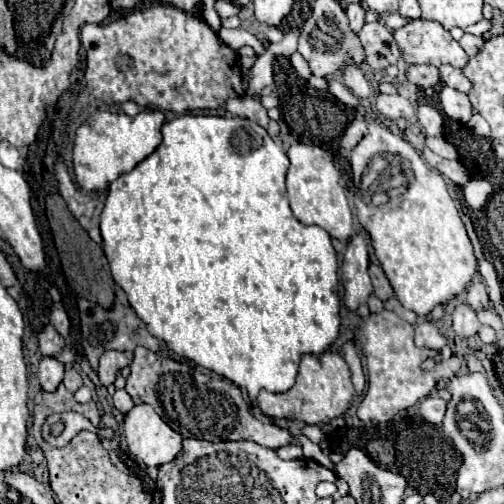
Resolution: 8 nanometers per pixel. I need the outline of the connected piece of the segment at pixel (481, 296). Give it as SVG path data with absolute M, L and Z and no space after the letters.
M472 281L468 285L468 305L474 309L474 311L480 311L484 307L490 305L490 299L488 299L488 291L486 291L486 285L482 281Z

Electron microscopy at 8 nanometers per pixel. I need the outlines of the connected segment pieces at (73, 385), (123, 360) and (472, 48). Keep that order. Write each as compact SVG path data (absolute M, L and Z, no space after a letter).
M68 367L66 369L66 375L64 375L64 385L66 385L66 389L68 391L76 391L76 389L80 389L82 387L82 377L80 377L80 373L76 371L76 369L72 369L72 367Z
M106 351L102 357L100 357L100 367L98 367L98 377L100 377L100 383L102 385L112 385L118 371L124 369L128 365L128 357L120 351Z
M464 35L464 37L460 39L460 45L462 45L462 49L472 57L472 55L476 55L476 53L482 49L484 39L482 39L482 37L476 37L476 35Z

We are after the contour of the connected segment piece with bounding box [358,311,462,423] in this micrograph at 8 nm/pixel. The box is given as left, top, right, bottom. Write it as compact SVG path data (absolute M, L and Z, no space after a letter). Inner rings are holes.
M382 311L378 315L372 313L370 321L366 321L360 327L360 337L364 341L364 355L366 355L366 369L368 369L368 389L364 393L362 403L358 405L358 417L362 421L388 423L398 411L408 409L414 403L418 403L422 397L426 397L440 381L454 377L462 365L462 361L456 355L452 355L448 361L438 363L432 371L428 373L420 371L420 363L426 357L436 355L436 351L416 349L414 327L392 311ZM368 323L374 325L374 329L368 329L370 327Z

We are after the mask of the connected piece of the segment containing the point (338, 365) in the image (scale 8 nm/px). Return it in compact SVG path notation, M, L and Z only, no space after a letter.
M324 351L316 359L314 355L302 355L294 387L288 389L286 393L270 393L262 389L258 393L258 405L262 413L276 419L298 419L308 425L322 425L344 415L346 409L350 407L352 397L354 397L354 387L350 381L350 369L346 361L342 359L340 353Z

